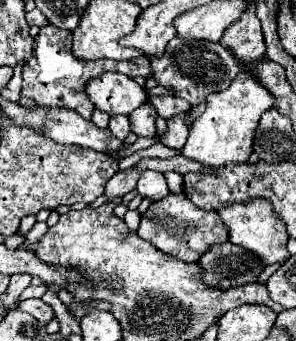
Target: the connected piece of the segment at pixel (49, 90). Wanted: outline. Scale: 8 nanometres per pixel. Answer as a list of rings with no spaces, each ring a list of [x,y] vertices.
[[[46,25],[40,29],[40,33],[34,39],[34,53],[32,59],[22,69],[22,95],[36,101],[36,105],[44,107],[70,107],[82,117],[90,119],[94,105],[84,95],[84,83],[90,77],[96,77],[104,71],[120,71],[130,77],[152,77],[152,67],[148,57],[136,57],[130,61],[114,61],[114,59],[96,59],[96,61],[84,61],[76,59],[70,49],[70,31],[60,29],[56,25]]]

